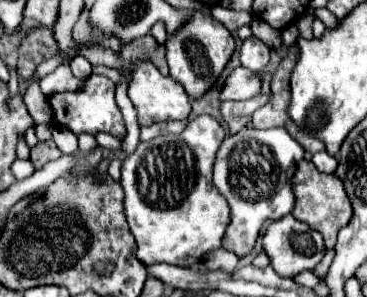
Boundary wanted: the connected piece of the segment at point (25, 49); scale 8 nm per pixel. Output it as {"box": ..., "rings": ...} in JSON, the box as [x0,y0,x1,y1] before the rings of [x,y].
{"box":[18,27,58,79],"rings":[[[34,27],[30,29],[20,47],[18,47],[18,73],[22,79],[30,79],[38,63],[48,57],[58,55],[58,41],[54,39],[54,31],[50,27]]]}

